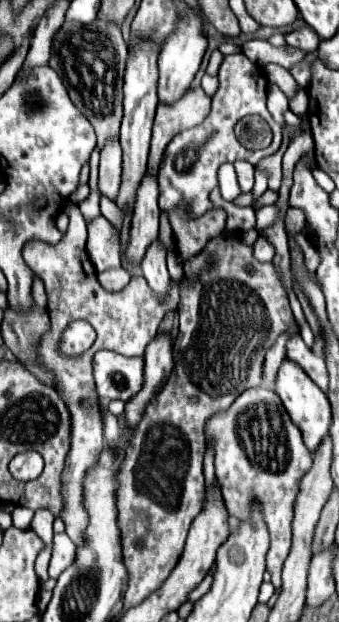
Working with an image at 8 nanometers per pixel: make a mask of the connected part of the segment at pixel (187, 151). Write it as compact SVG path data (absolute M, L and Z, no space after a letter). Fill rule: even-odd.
M244 53L226 55L220 65L218 79L220 79L220 87L212 97L212 111L206 117L206 121L194 129L178 133L166 147L166 153L158 171L158 187L160 187L158 203L160 203L160 209L172 209L172 207L178 207L180 203L188 203L190 211L196 217L204 215L210 209L222 207L228 215L228 231L248 231L256 225L254 209L238 207L234 203L226 203L224 199L216 199L216 203L210 199L212 191L218 187L218 167L222 163L228 163L228 161L234 163L238 159L244 159L248 163L258 163L260 159L276 153L282 143L282 129L266 109L268 81L262 67L250 61ZM246 115L260 115L270 125L274 139L268 149L250 151L250 149L244 149L240 141L236 139L234 125L238 123L240 117L246 117Z

